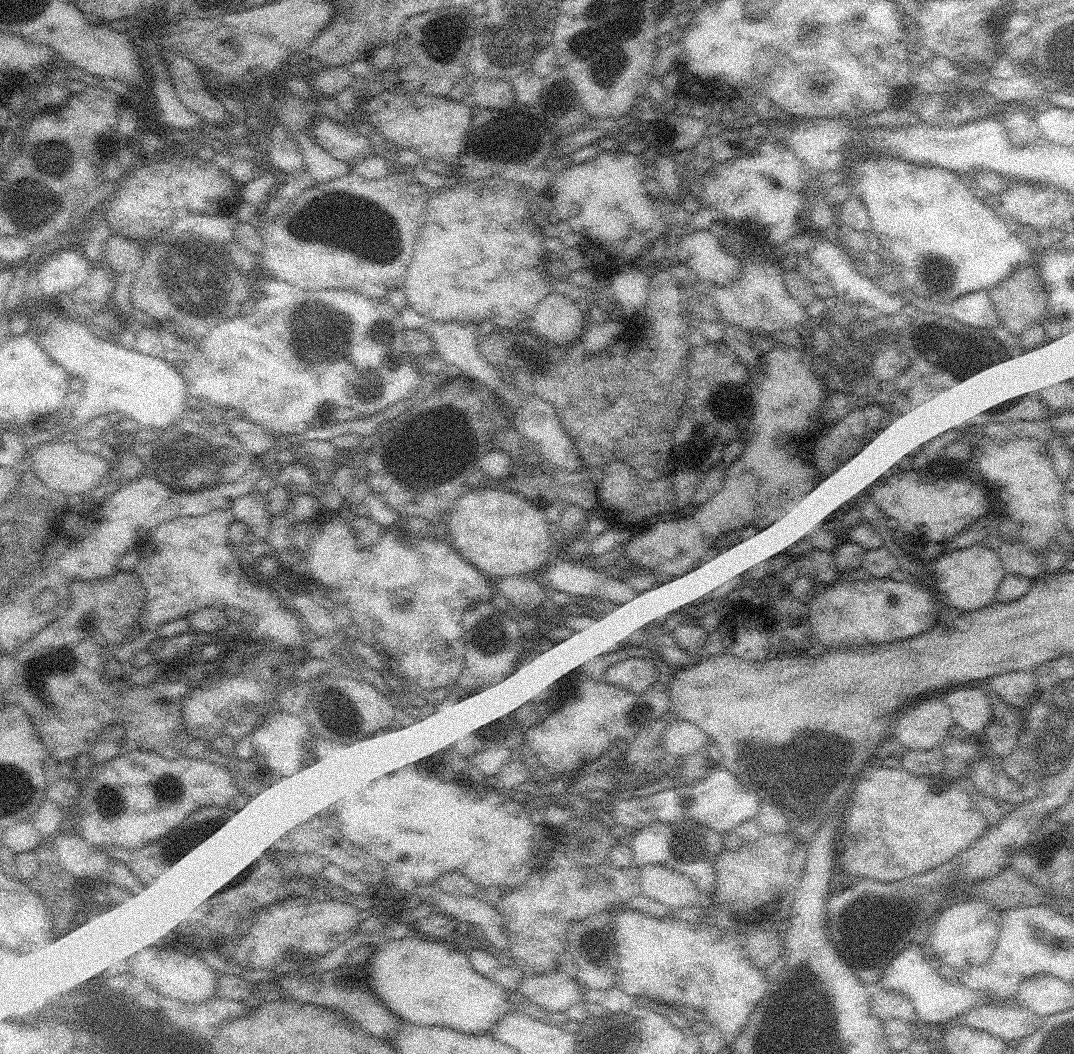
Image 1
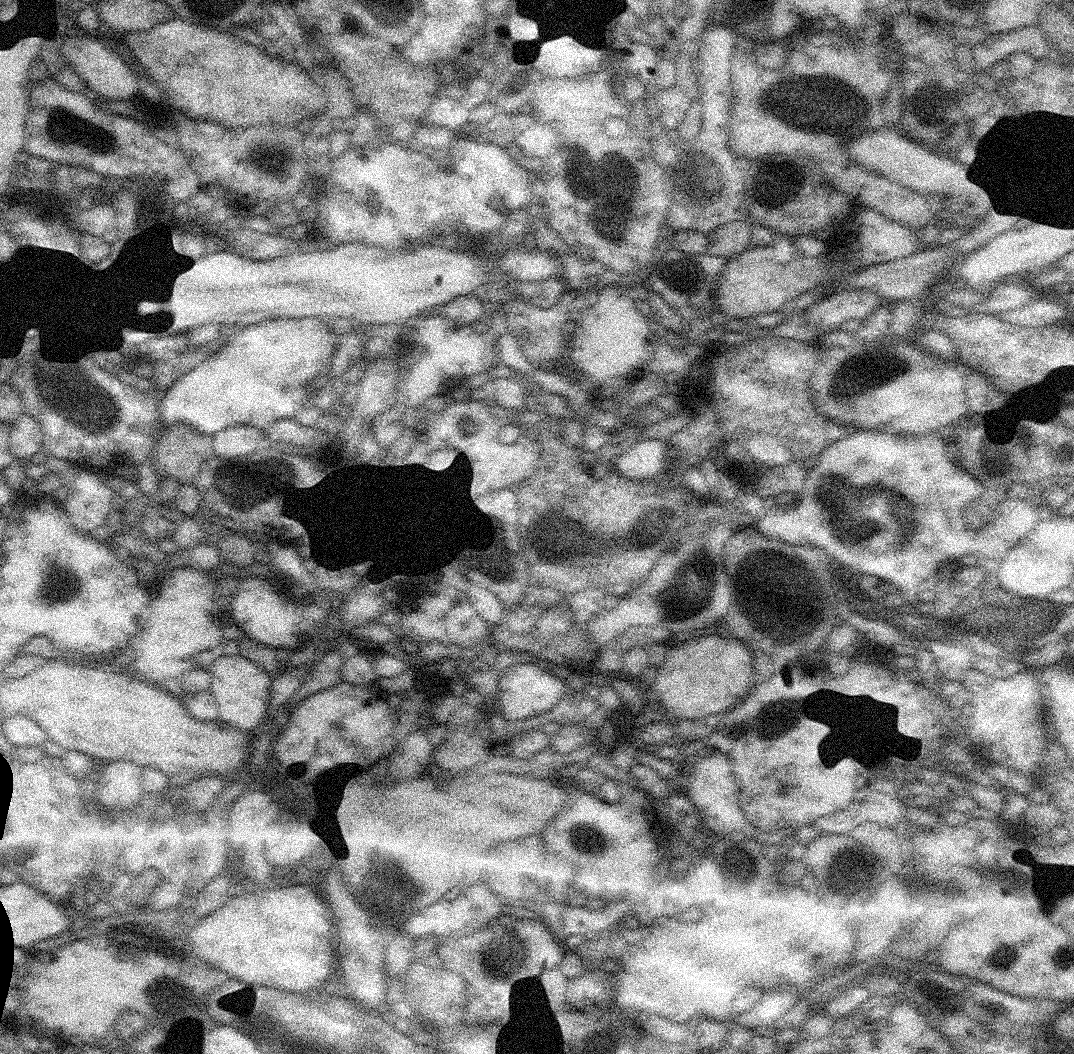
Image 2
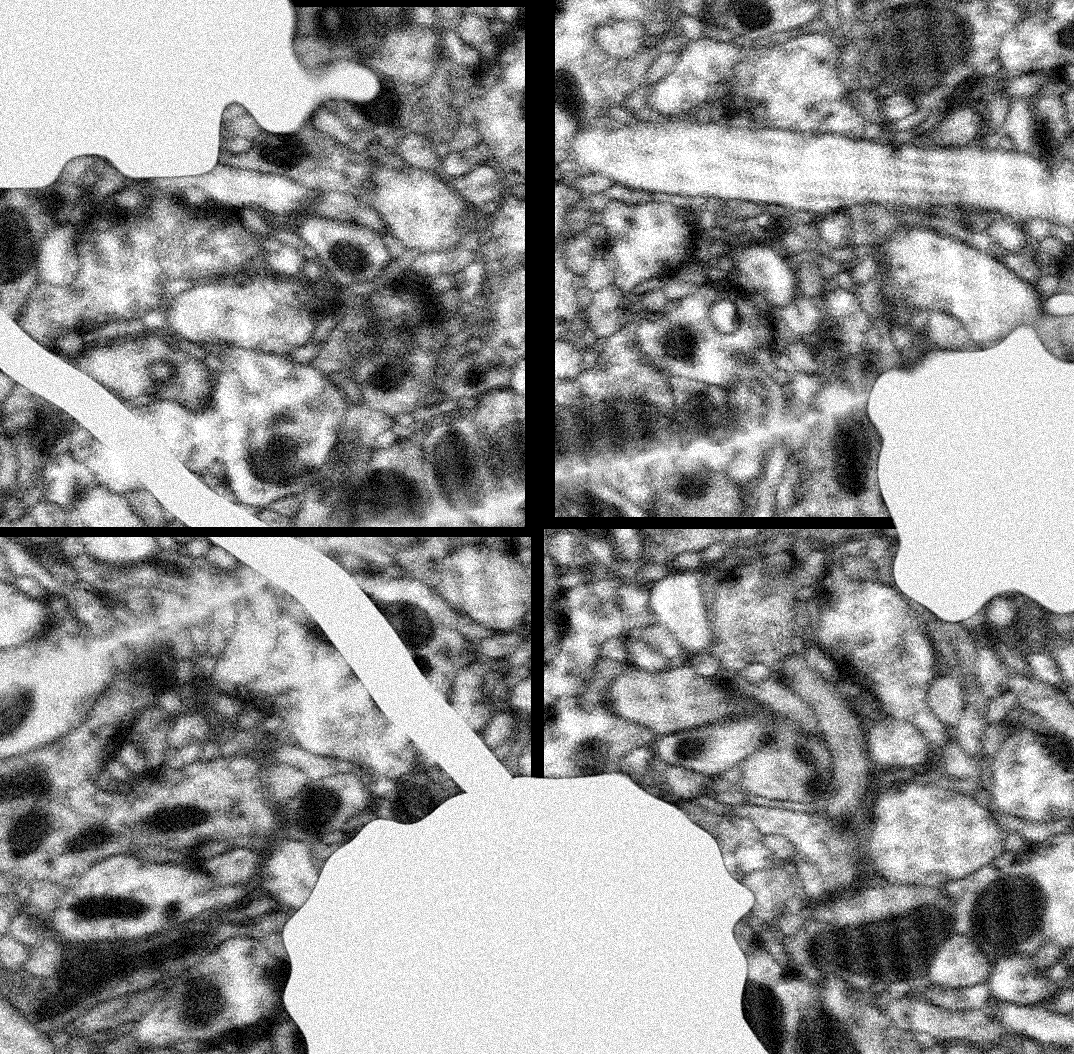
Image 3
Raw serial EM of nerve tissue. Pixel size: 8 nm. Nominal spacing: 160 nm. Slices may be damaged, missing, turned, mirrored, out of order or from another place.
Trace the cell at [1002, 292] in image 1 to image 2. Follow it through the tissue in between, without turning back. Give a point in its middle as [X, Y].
[178, 452]

